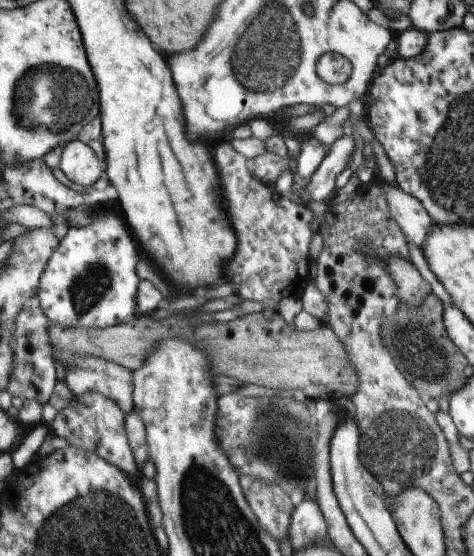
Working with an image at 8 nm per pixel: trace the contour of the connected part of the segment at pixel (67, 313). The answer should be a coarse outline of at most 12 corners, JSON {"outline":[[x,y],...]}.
{"outline":[[104,211],[68,229],[37,295],[50,322],[110,329],[137,308],[139,244]]}

